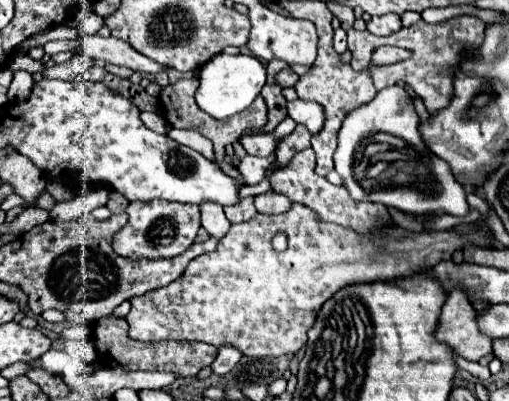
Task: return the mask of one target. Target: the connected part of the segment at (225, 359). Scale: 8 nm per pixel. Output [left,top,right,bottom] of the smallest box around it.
[212,343,242,375]

